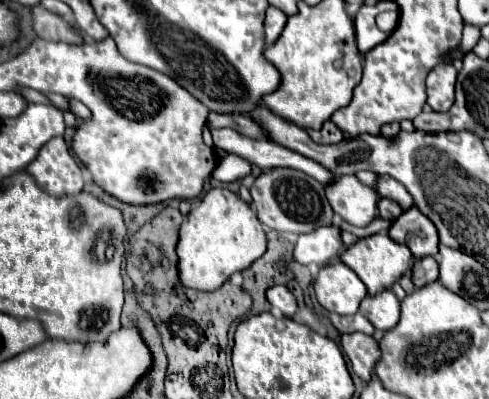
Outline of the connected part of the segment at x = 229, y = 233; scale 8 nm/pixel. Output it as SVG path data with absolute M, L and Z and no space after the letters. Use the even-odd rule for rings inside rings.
M209 189L199 207L191 209L179 231L179 279L191 289L219 289L235 271L247 269L255 259L259 259L265 249L267 237L251 205L229 189Z

